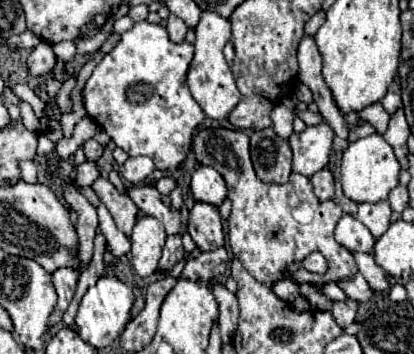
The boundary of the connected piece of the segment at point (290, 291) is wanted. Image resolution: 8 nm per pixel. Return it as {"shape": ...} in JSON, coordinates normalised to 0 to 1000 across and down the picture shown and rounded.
{"shape":[[[674,791],[664,808],[659,808],[664,831],[688,847],[693,859],[703,859],[717,836],[722,836],[722,802],[717,797],[703,797],[703,791]]]}

